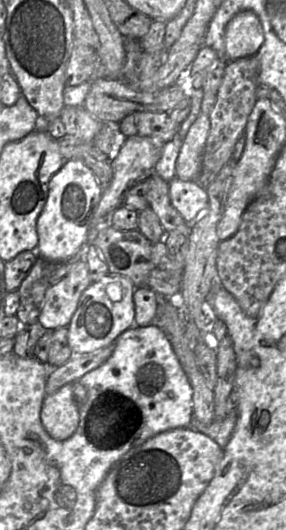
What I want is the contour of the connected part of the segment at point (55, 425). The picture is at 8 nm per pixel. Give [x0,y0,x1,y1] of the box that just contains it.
[40,383,79,441]

